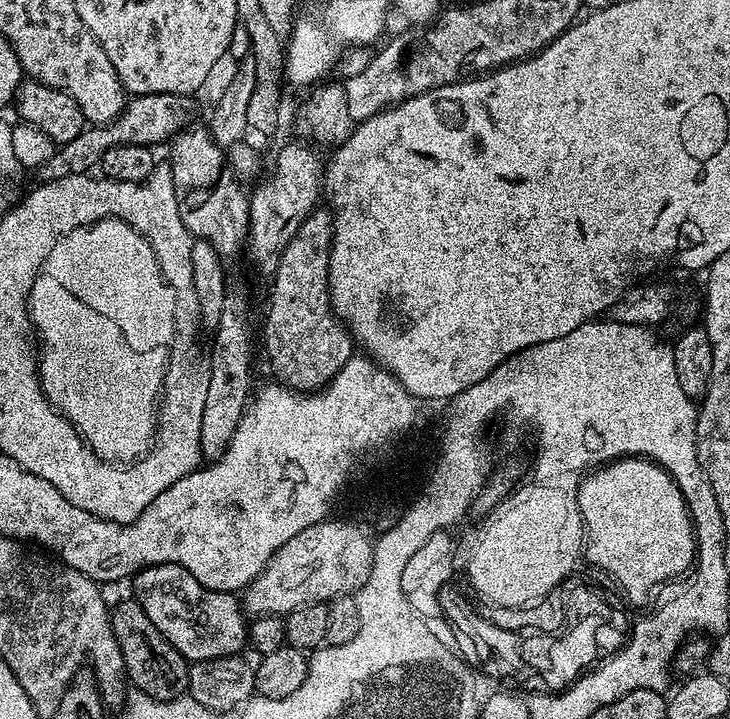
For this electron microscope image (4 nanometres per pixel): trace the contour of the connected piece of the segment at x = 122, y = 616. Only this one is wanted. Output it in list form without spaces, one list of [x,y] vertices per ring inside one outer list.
[[[135,598],[122,601],[117,608],[115,605],[110,619],[114,638],[122,650],[127,679],[131,683],[133,680],[136,683],[133,685],[139,691],[153,696],[155,700],[177,700],[187,693],[189,661],[185,660],[182,654],[178,654],[174,646],[170,646],[170,642],[158,630],[158,626],[154,626],[154,622],[146,618],[144,607]]]

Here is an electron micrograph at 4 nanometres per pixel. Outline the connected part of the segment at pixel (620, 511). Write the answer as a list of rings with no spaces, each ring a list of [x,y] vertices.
[[[621,458],[612,463],[603,465],[600,469],[589,473],[580,483],[578,488],[578,504],[582,516],[584,531],[584,556],[596,567],[613,576],[617,584],[622,588],[627,598],[634,604],[644,603],[652,594],[654,588],[660,584],[682,575],[692,564],[696,552],[694,534],[690,516],[686,508],[686,502],[675,480],[661,465],[646,458]]]

